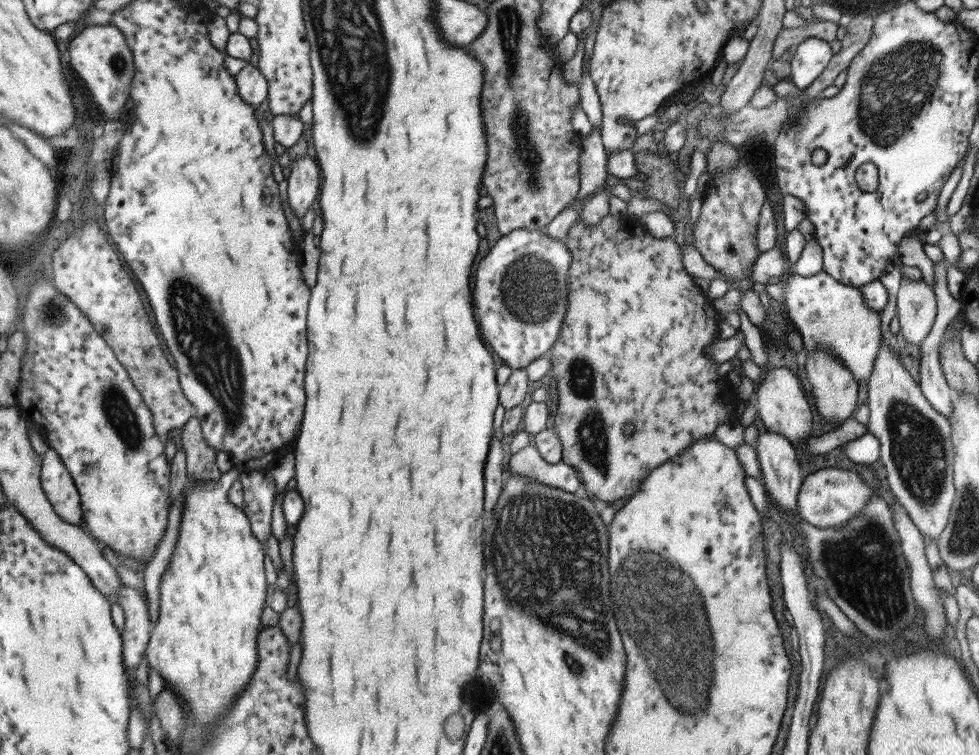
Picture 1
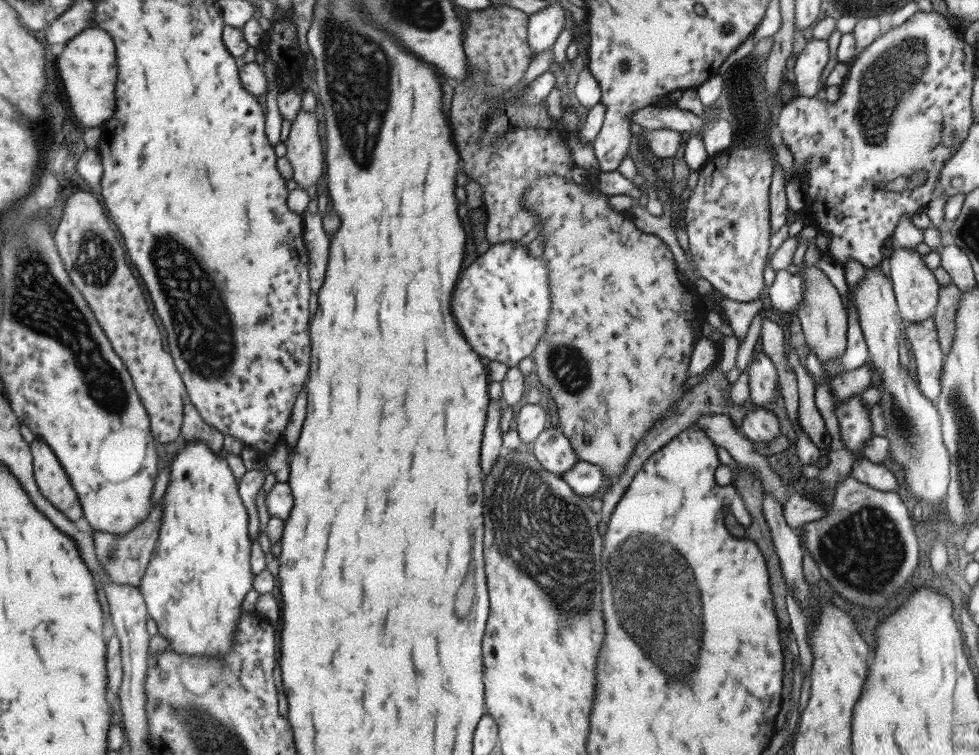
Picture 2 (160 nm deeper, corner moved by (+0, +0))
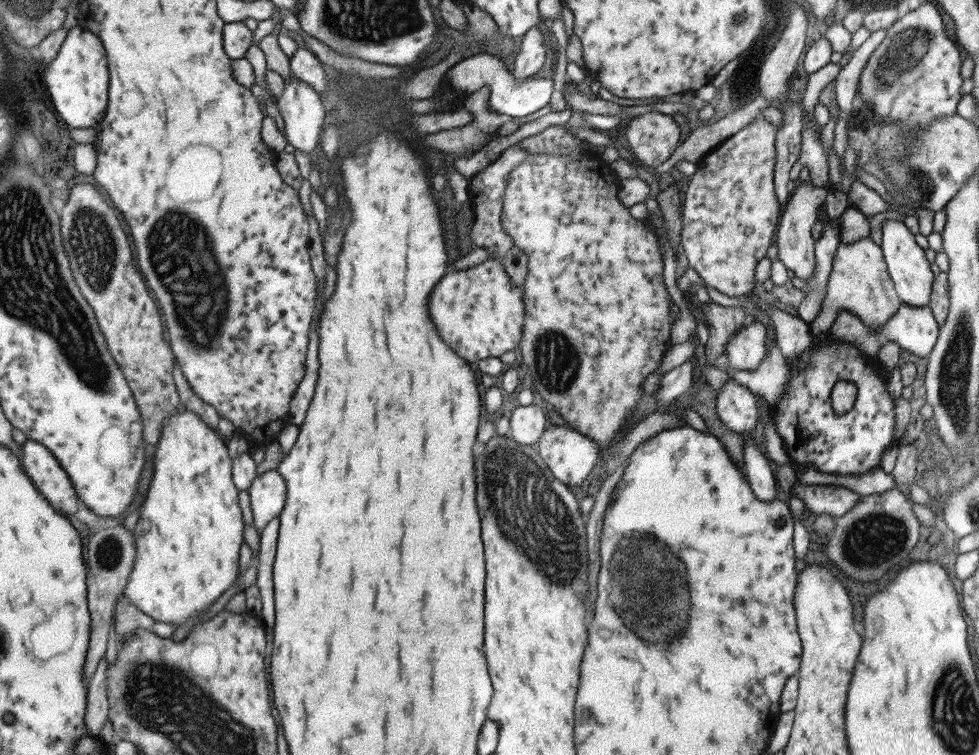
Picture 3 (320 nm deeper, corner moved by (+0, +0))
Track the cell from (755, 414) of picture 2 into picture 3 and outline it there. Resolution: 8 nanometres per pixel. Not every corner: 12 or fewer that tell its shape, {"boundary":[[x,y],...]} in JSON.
{"boundary":[[729,379],[715,397],[719,420],[748,433],[758,419],[756,398]]}

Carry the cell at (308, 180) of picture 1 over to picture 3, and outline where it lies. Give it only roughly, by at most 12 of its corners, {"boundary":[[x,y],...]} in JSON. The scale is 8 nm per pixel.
{"boundary":[[292,74],[275,98],[287,142],[310,159],[323,126],[318,94]]}

